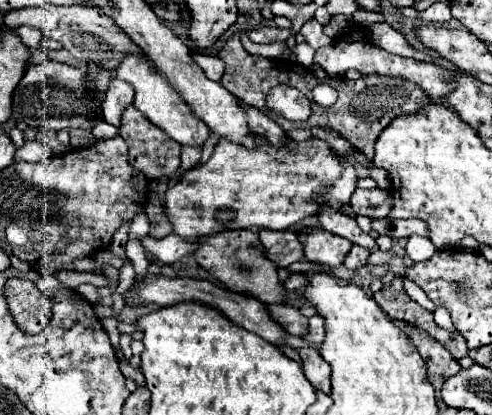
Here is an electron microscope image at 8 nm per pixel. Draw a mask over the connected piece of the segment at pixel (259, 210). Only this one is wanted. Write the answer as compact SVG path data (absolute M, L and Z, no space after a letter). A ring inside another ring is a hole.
M258 137L258 149L254 151L222 139L214 147L214 153L206 163L186 171L184 177L166 191L164 215L172 223L172 231L186 241L196 241L200 237L234 231L234 229L248 229L248 227L288 229L290 225L298 223L302 217L316 214L310 213L307 202L309 200L306 199L312 199L312 195L321 195L327 203L340 209L350 201L356 189L356 181L358 181L358 173L354 165L334 155L330 147L320 139L294 143L290 145L290 149L286 149L286 153L282 153L282 149L274 149L266 145L266 139L262 137Z

